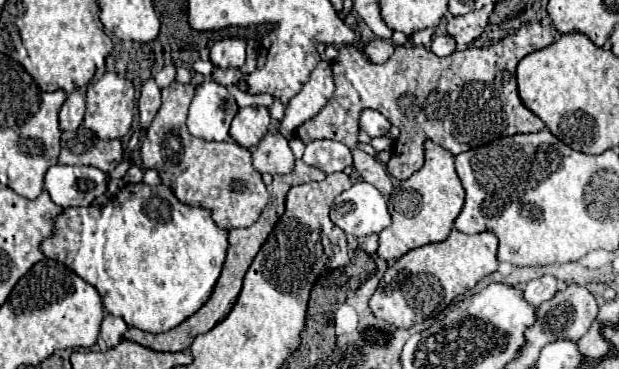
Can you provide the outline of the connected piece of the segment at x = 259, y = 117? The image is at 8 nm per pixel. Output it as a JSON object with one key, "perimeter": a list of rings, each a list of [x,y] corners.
{"perimeter":[[[244,107],[236,113],[232,127],[230,127],[230,137],[250,149],[256,147],[258,141],[268,133],[270,129],[270,113],[266,107]]]}

